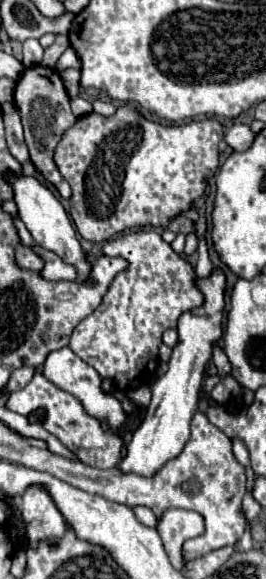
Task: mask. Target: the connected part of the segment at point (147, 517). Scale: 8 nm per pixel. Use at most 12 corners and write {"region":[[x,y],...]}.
{"region":[[134,507],[144,525],[156,529],[157,518],[147,507]]}

